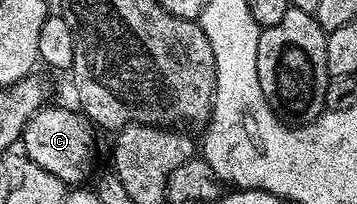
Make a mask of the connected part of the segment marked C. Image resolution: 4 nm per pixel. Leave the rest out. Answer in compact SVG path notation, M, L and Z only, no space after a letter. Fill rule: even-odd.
M52 104L37 110L35 116L31 116L31 120L26 124L19 141L25 146L25 158L32 165L51 172L51 176L59 176L59 180L77 188L93 170L95 127L84 114L73 110L64 110L63 107Z

